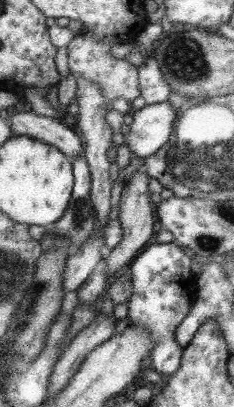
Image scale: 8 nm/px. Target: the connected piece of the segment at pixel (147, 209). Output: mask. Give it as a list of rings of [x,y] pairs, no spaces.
[[[142,168],[134,173],[125,183],[119,203],[120,214],[118,218],[118,221],[122,224],[123,238],[122,241],[104,257],[104,265],[106,266],[102,267],[102,269],[104,269],[106,273],[114,273],[121,267],[124,267],[124,265],[130,265],[129,263],[138,255],[138,251],[140,251],[140,249],[152,239],[152,235],[154,235],[154,217],[156,215],[150,204],[151,191],[149,188],[149,178],[147,171]]]

